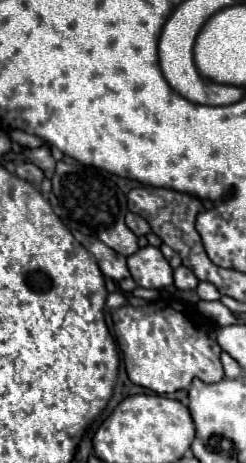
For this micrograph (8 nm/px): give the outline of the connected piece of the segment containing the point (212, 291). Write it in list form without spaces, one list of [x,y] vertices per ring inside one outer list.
[[[201,282],[197,286],[197,294],[199,294],[201,300],[219,300],[221,298],[221,294],[217,292],[217,288],[213,284],[209,284],[209,282]]]

